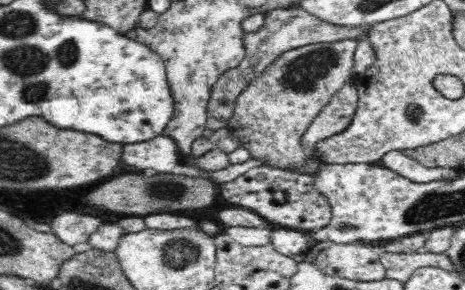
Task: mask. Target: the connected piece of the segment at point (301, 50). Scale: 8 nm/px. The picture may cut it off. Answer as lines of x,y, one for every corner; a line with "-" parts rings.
343,39
339,42
311,44
287,50
280,54
261,75
248,83
248,87
237,97
235,112
230,122
227,122
227,128
237,137
240,146
248,150
249,157
266,159
267,165
283,170
291,170
299,165
302,167
307,154
302,151
300,138
313,119
339,92
344,82
355,76
353,68
357,43
358,41
354,39

